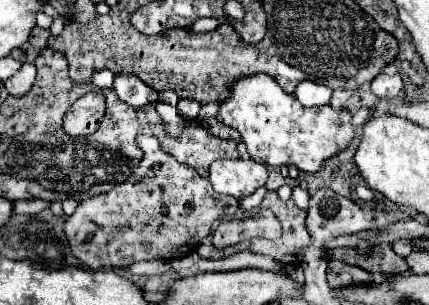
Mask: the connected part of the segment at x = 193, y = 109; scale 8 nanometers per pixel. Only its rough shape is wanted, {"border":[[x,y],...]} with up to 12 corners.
{"border":[[181,98],[177,112],[185,120],[195,120],[201,108],[197,100]]}

